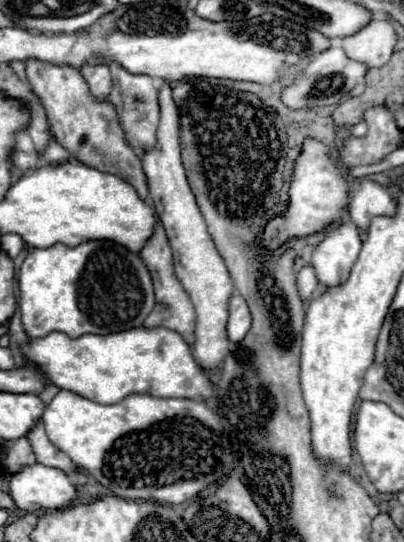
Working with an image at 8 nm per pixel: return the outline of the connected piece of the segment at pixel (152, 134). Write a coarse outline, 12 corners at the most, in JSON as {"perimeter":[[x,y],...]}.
{"perimeter":[[108,63],[126,141],[152,149],[158,81]]}

